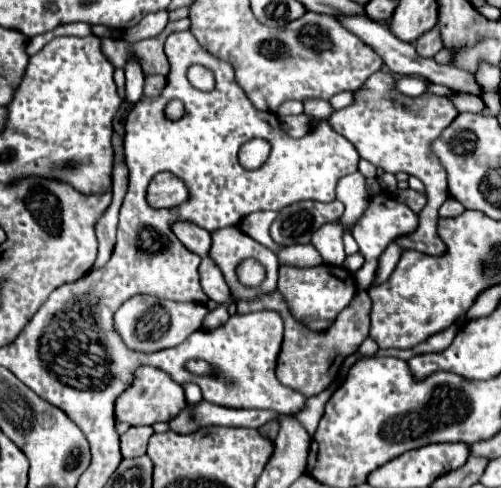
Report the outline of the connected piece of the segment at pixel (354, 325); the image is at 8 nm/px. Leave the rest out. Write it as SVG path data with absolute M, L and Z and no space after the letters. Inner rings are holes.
M280 291L258 295L248 301L238 301L236 305L238 305L238 313L272 309L282 315L284 333L286 333L286 349L282 349L280 357L278 357L278 379L284 385L300 391L306 397L314 397L314 395L322 393L324 389L328 389L328 385L338 377L338 371L340 371L344 359L358 351L360 343L368 337L368 329L370 329L370 297L366 291L358 291L356 297L352 299L352 303L336 317L336 321L324 333L314 333L308 327L304 327L302 323L298 323L292 317Z

